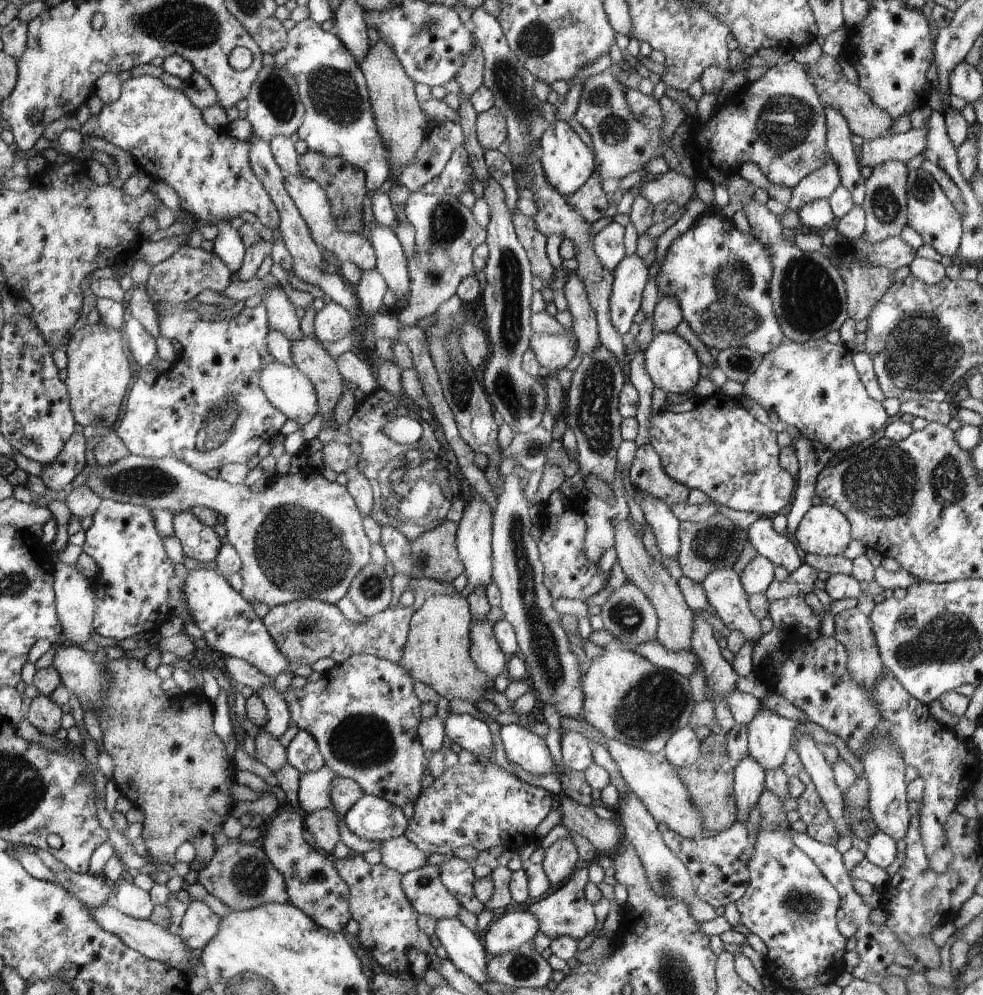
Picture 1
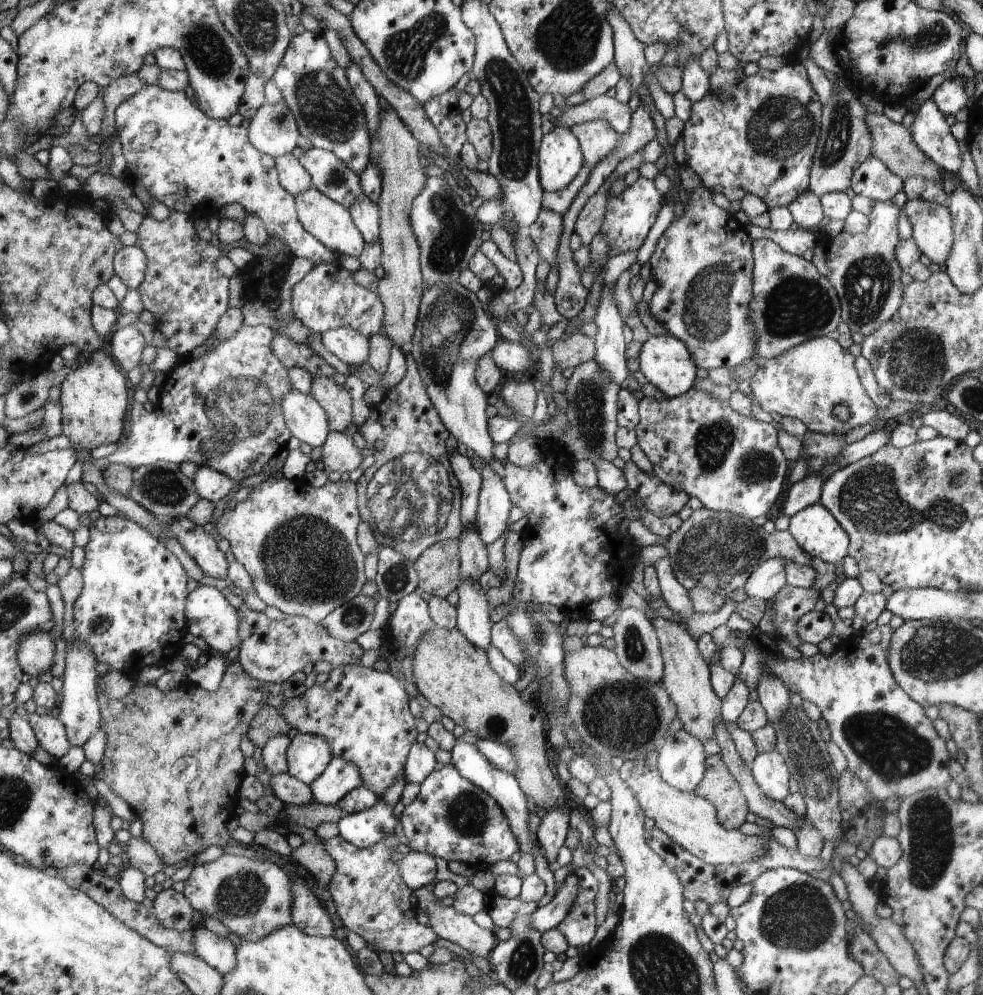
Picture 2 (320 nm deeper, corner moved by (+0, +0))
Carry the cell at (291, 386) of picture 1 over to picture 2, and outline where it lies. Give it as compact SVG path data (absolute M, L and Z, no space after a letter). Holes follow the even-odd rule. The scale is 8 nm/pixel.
M292 388L283 396L281 407L291 436L300 442L316 448L330 436L326 411L311 394L305 395Z

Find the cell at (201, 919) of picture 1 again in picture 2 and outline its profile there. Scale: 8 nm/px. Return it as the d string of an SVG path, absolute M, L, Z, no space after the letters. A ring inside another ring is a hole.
M205 927L193 929L195 954L215 967L221 975L231 973L236 968L236 947L230 939L217 936Z

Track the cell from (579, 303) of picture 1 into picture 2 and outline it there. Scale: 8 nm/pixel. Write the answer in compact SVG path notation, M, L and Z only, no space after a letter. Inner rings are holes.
M541 210L536 222L526 230L536 243L541 260L549 262L552 269L557 269L559 238L563 232L563 215L556 211Z

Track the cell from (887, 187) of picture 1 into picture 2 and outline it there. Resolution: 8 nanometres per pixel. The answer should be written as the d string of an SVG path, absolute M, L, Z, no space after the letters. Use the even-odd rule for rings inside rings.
M874 201L874 208L869 216L869 225L864 232L858 235L840 234L831 237L830 245L825 249L816 245L812 252L812 264L816 266L818 272L826 277L837 292L840 302L842 302L842 320L848 324L852 332L860 332L865 337L871 335L880 326L888 322L894 314L898 312L902 302L903 284L901 275L903 268L895 257L895 248L899 237L897 229L898 217L902 210L898 209L890 201Z

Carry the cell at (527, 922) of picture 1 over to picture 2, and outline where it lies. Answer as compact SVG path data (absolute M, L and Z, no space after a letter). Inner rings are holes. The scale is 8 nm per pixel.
M574 872L569 873L563 884L556 889L552 901L531 914L531 925L541 933L557 928L575 906L579 890L579 880Z

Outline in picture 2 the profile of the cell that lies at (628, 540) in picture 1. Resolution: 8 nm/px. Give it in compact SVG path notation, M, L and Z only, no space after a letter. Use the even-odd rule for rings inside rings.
M655 616L651 621L657 632L665 666L662 680L664 690L676 707L676 716L680 718L683 729L704 744L715 738L715 728L722 720L722 701L712 688L710 666L704 660L696 640L687 631L685 623L675 623Z

